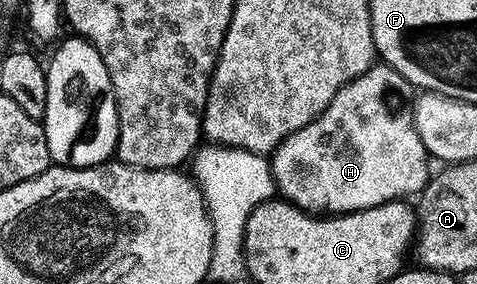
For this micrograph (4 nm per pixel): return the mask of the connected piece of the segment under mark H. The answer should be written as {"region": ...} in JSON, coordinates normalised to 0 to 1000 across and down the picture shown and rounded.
{"region":[[[786,222],[727,285],[667,412],[597,482],[564,556],[581,690],[652,757],[715,757],[778,736],[807,708],[851,701],[857,680],[883,683],[906,620],[904,556],[868,454],[862,401],[824,398],[807,356],[816,327],[853,324],[853,313],[847,275],[807,222]]]}

